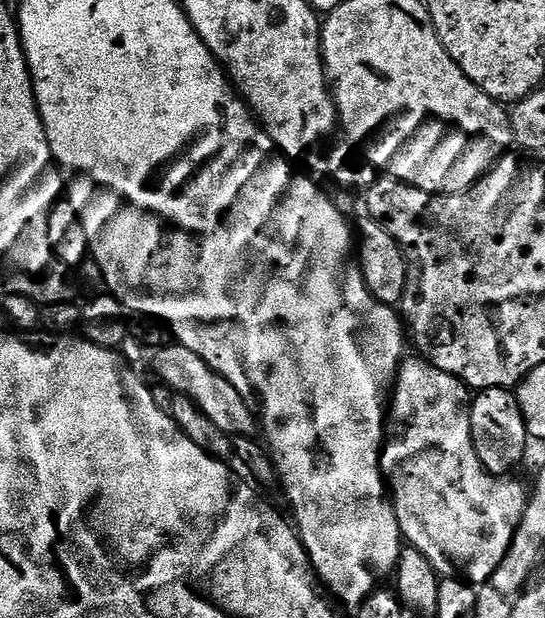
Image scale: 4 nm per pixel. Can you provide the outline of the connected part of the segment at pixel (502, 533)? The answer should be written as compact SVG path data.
M422 359L404 360L400 364L398 374L393 386L393 392L389 397L389 421L390 424L385 429L385 440L379 455L379 467L383 474L386 488L389 490L389 500L395 510L395 518L399 524L399 532L402 540L406 542L412 550L419 552L435 569L438 576L443 579L458 578L460 573L464 582L470 583L472 586L478 587L484 581L489 579L489 575L493 575L493 571L497 571L497 567L501 563L501 559L505 559L505 551L509 551L509 543L513 539L515 529L521 523L523 512L527 506L527 498L529 496L528 486L522 485L519 481L514 481L514 476L503 475L495 476L487 472L483 468L483 464L477 459L475 448L471 442L471 419L469 416L469 393L462 381L458 381L453 375L449 375L445 371L441 371L437 367L427 364Z

